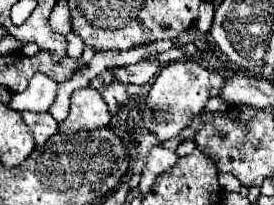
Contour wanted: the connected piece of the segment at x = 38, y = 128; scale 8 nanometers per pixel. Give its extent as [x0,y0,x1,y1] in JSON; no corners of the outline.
[22,111,58,145]

